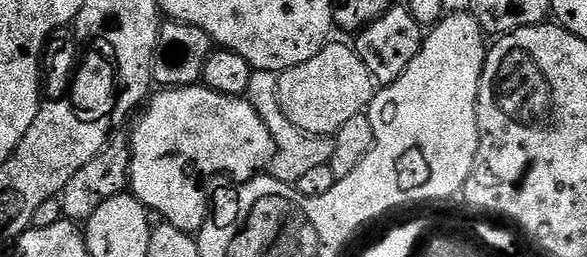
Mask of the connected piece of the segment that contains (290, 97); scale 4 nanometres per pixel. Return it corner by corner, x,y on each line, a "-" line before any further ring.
335,42
325,44
322,51
314,54
314,58
310,58
310,62
302,62
298,66
288,68
278,76
278,98
282,102
282,110
286,114
286,118
290,122
294,122
294,126
298,126
298,130
309,132
312,136
335,137
336,131
342,126
346,126
346,122
350,122
350,118
354,118
354,114
367,109
368,105
372,103
373,95
372,75
370,70
366,70
366,66
362,66
355,47
348,45
347,48
346,45
335,44

